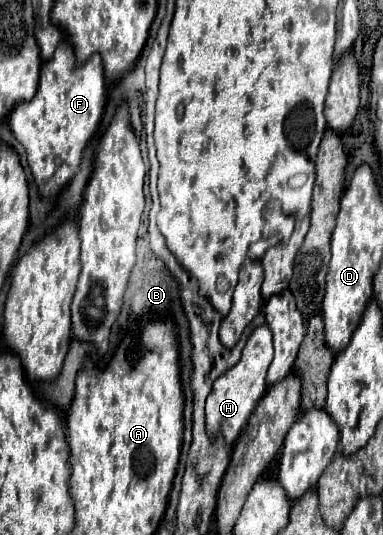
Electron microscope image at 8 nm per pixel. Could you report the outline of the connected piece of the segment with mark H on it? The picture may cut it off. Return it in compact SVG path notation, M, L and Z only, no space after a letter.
M263 324L263 326L255 328L253 334L249 336L249 340L243 348L241 360L215 380L213 390L211 390L207 404L205 404L207 436L215 438L221 434L225 438L227 446L235 444L241 430L247 426L251 412L255 410L257 402L263 398L263 394L267 390L265 374L267 374L267 368L271 364L271 356L273 356L273 340L271 340L271 332L269 332L267 324Z

